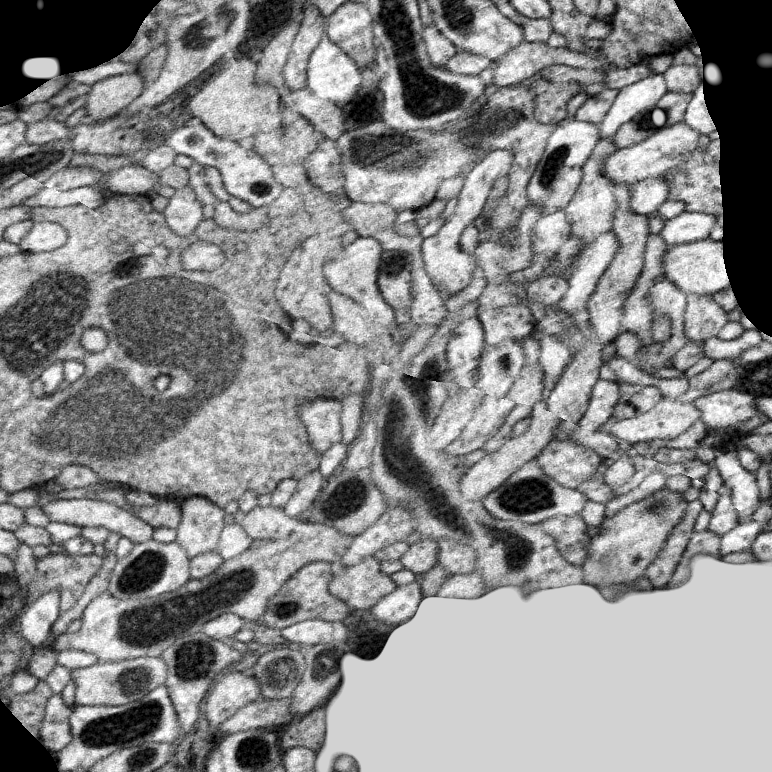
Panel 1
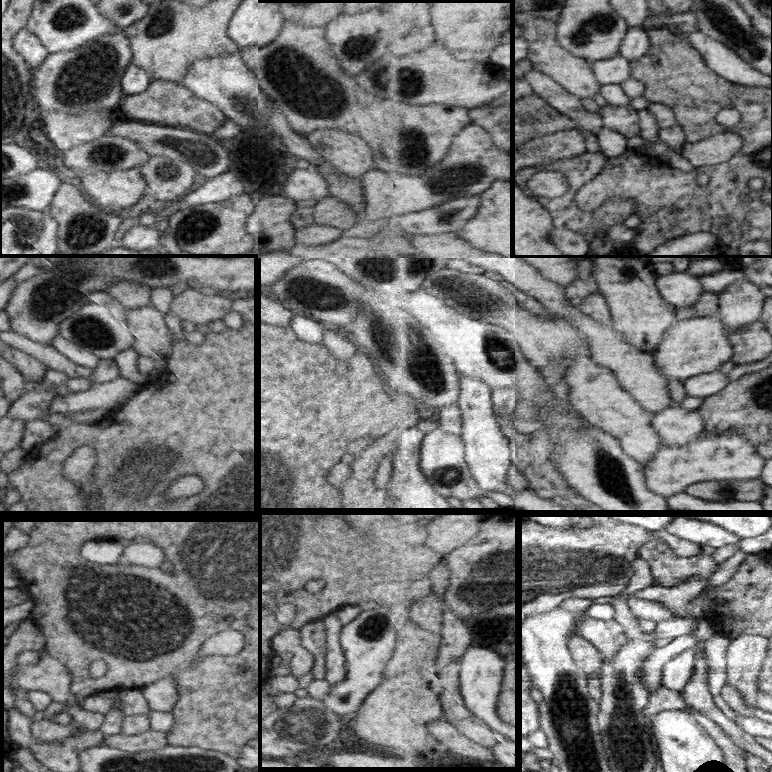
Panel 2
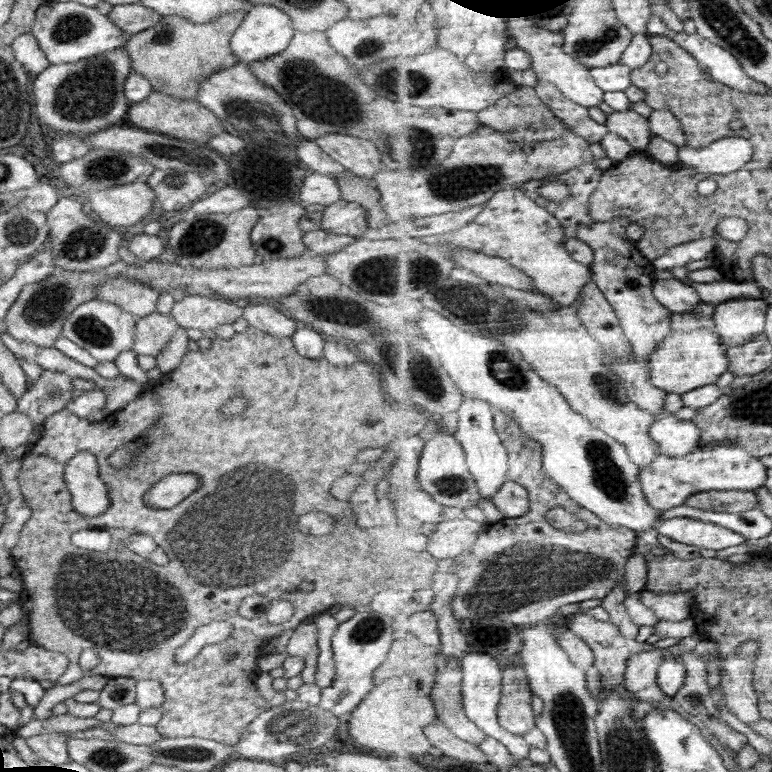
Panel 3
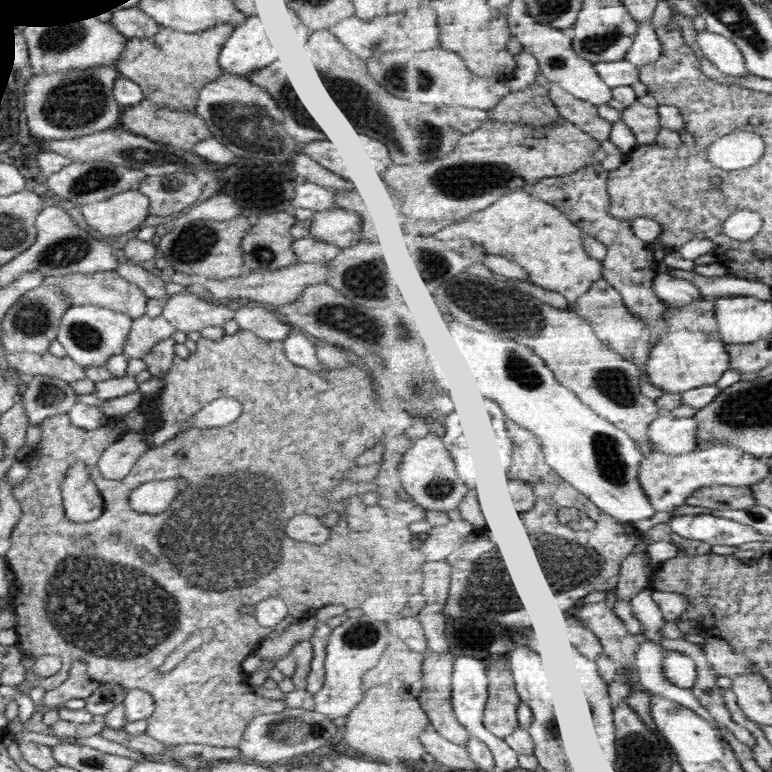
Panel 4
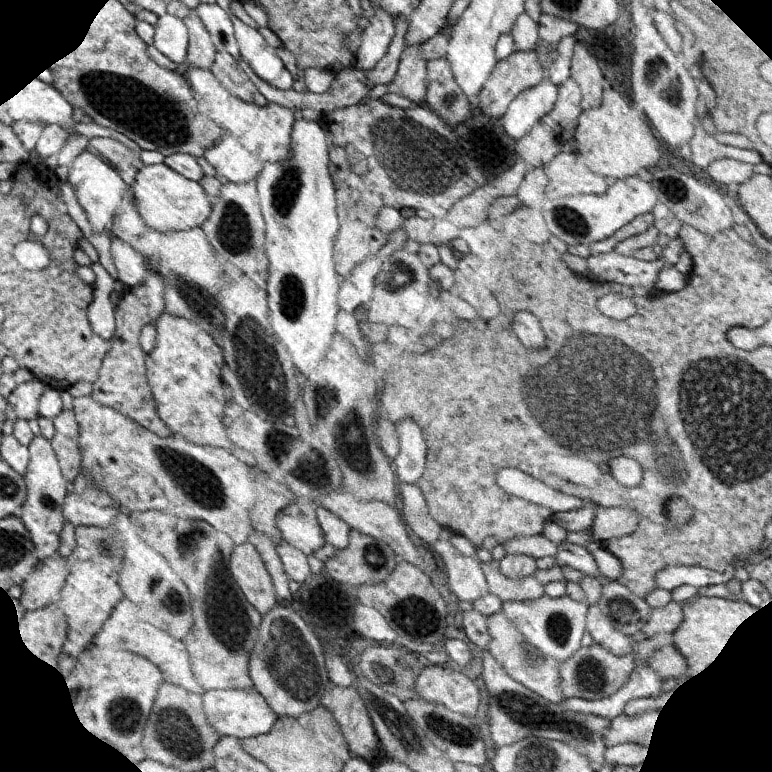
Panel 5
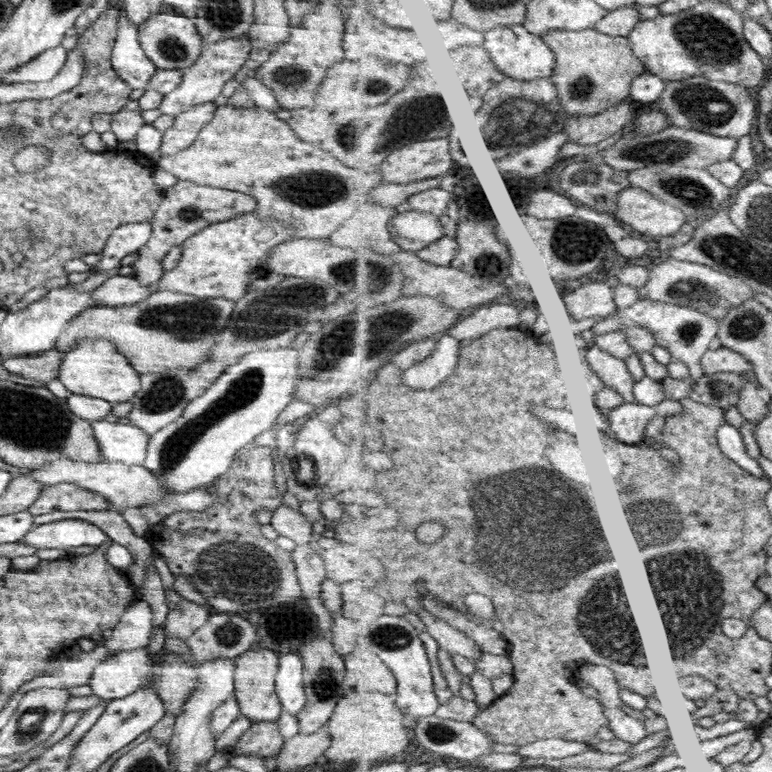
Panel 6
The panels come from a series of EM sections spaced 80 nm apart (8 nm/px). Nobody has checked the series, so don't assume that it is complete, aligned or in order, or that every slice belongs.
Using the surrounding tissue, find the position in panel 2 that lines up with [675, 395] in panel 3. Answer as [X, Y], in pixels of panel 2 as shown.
[670, 386]

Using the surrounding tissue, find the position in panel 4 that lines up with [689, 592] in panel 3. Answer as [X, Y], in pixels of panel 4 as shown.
[700, 587]

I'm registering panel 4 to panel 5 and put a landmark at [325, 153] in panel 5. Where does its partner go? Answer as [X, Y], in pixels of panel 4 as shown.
[603, 505]

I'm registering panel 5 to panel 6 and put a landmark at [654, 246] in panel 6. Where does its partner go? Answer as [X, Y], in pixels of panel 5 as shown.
[476, 665]

